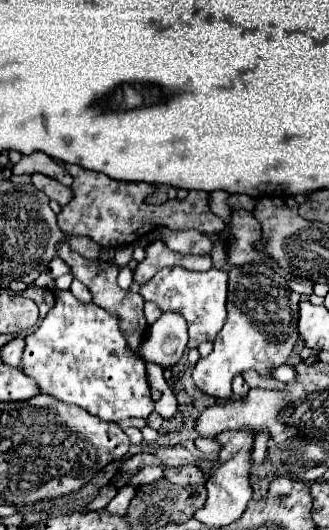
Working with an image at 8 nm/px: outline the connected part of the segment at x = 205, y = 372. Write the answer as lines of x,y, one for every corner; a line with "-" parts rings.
250,263
234,267
228,273
228,319
214,341
214,349
208,357
202,357
194,369
194,383
208,395
228,399
232,395
232,379
246,369
254,369
260,375
270,375
270,369
280,367
290,357
298,333
298,303
300,295
294,293
286,279
266,263

